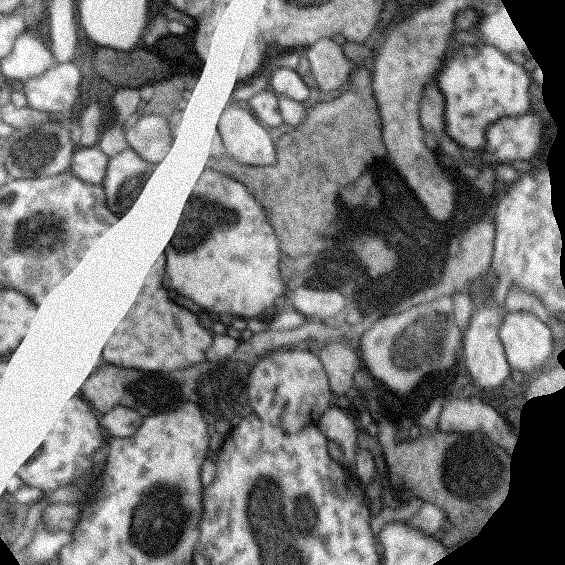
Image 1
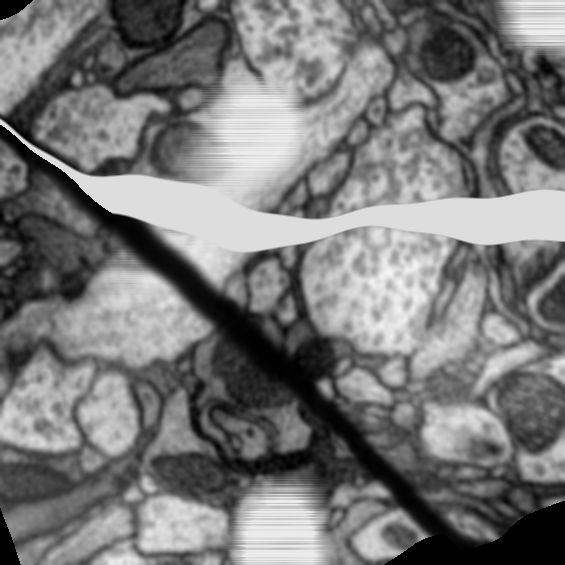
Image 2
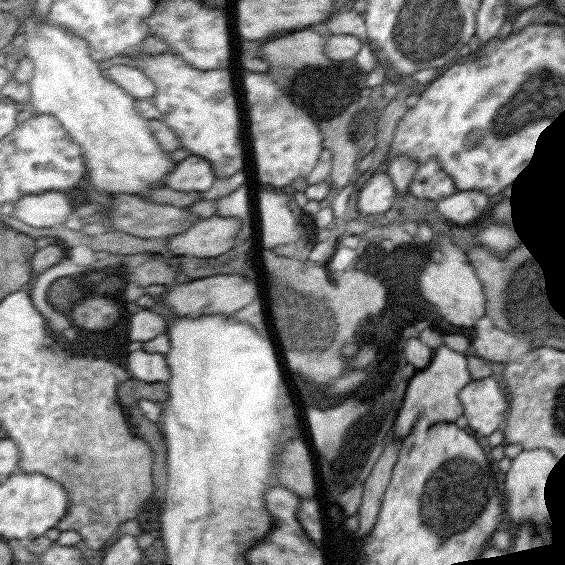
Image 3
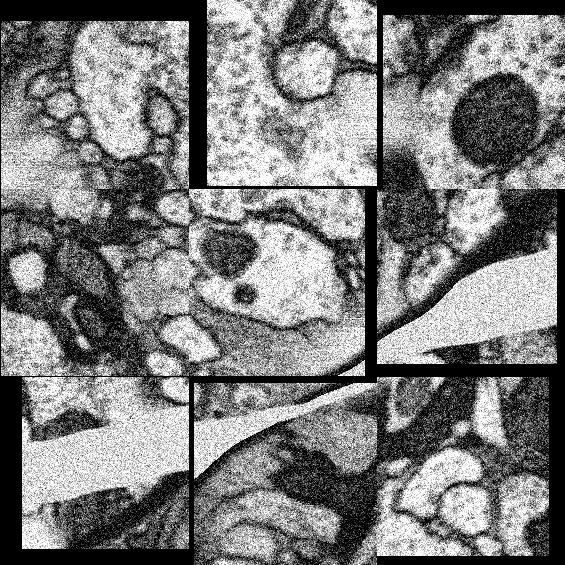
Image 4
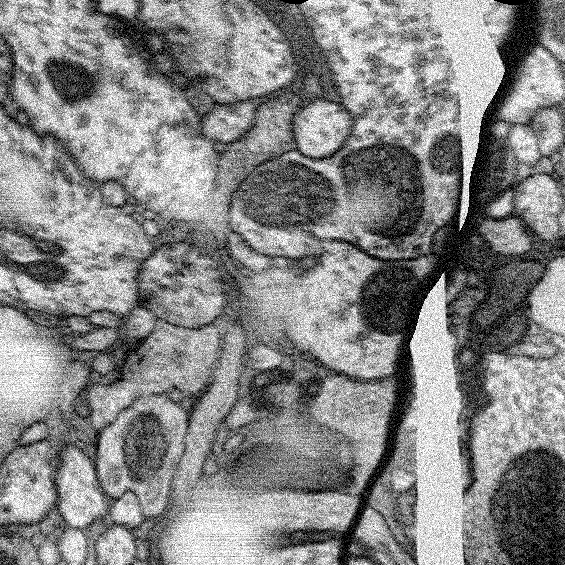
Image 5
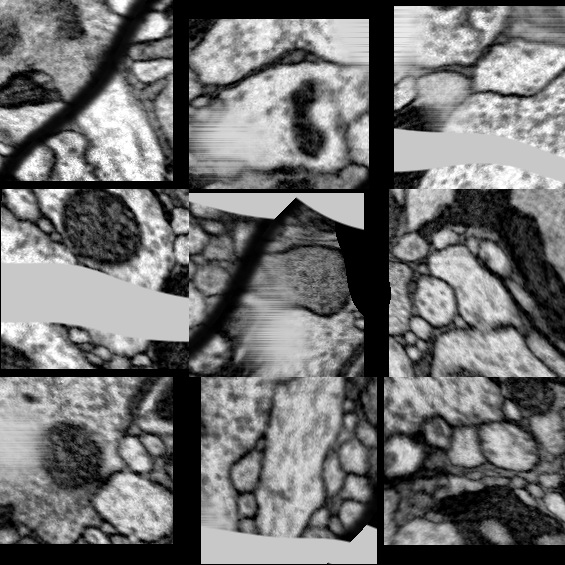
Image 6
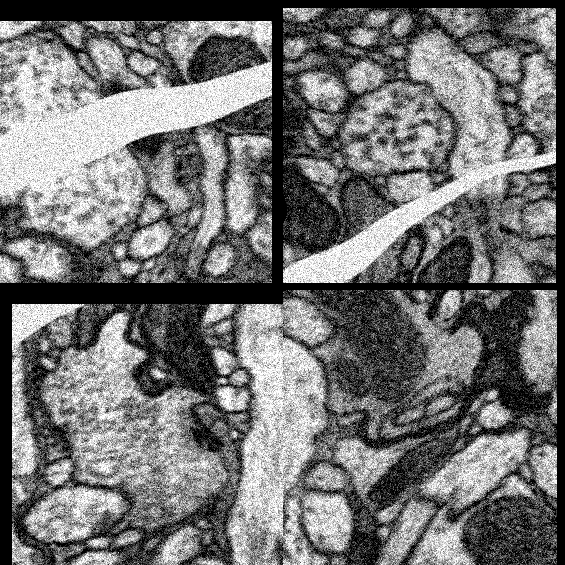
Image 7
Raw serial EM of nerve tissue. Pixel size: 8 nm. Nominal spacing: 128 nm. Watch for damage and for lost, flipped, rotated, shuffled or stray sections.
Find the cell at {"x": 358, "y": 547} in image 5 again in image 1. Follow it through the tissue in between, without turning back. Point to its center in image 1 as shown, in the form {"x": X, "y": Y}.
{"x": 433, "y": 119}

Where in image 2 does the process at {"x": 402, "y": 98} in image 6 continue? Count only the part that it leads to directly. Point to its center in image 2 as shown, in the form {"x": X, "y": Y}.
{"x": 498, "y": 330}

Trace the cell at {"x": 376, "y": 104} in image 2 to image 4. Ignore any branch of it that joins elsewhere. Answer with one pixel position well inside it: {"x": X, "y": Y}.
{"x": 162, "y": 145}

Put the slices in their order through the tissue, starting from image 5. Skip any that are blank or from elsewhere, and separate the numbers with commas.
5, 1, 4, 6, 3, 7, 2

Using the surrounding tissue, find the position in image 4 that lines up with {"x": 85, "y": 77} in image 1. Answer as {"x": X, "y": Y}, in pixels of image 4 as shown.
{"x": 73, "y": 222}

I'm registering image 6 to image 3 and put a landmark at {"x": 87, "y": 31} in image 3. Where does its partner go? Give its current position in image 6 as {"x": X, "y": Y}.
{"x": 271, "y": 407}

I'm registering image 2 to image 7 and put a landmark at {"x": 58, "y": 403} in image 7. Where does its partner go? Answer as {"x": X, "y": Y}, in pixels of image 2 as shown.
{"x": 49, "y": 106}

